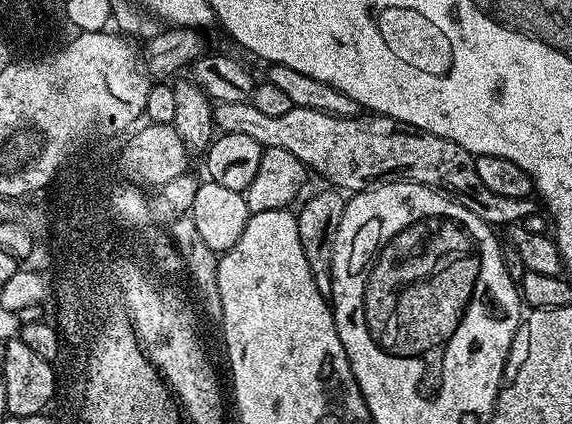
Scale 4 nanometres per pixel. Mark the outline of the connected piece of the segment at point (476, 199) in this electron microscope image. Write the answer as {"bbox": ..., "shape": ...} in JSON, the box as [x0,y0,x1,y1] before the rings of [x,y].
{"bbox":[285,107,537,225],"shape":[[[295,107],[285,117],[285,149],[289,149],[303,162],[303,166],[314,174],[316,171],[321,178],[328,179],[331,182],[328,184],[332,188],[342,189],[347,193],[368,191],[370,187],[377,187],[381,183],[404,181],[420,183],[426,187],[436,188],[456,201],[461,200],[465,209],[469,209],[469,213],[477,213],[477,217],[481,217],[492,225],[498,225],[498,223],[515,225],[527,215],[534,215],[537,211],[534,198],[510,199],[493,193],[493,189],[485,189],[485,185],[481,185],[481,177],[477,177],[477,169],[471,152],[466,151],[461,145],[445,137],[437,137],[428,131],[419,131],[416,127],[407,126],[406,123],[399,123],[396,119],[390,119],[388,115],[374,113],[336,115],[334,111]]]}

